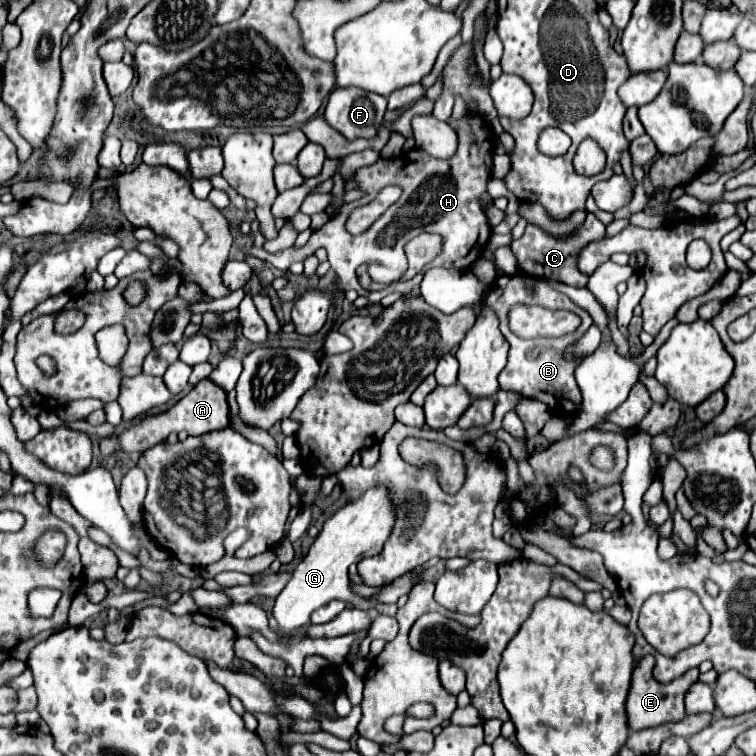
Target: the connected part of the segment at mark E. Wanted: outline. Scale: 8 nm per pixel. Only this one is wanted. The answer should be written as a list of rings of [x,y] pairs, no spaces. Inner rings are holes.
[[[643,656],[633,670],[633,682],[631,682],[629,698],[627,698],[629,728],[631,730],[643,730],[643,728],[657,726],[663,722],[681,720],[685,716],[685,704],[683,704],[685,692],[687,690],[677,690],[677,686],[671,686],[671,682],[667,682],[667,684],[657,682],[651,676],[651,656]]]

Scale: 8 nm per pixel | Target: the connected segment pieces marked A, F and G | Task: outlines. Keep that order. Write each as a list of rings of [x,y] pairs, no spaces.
[[[209,378],[201,380],[187,396],[183,396],[175,406],[171,406],[167,412],[157,414],[157,416],[149,416],[145,420],[141,420],[139,424],[131,426],[129,430],[121,432],[115,438],[105,438],[101,440],[101,452],[105,456],[117,452],[117,450],[125,450],[125,452],[145,452],[151,446],[165,442],[167,436],[171,432],[181,432],[187,430],[189,436],[203,436],[207,432],[213,430],[223,430],[229,426],[229,406],[227,406],[227,396],[225,390],[221,386],[217,386],[215,382],[211,382]]]
[[[335,88],[325,106],[325,120],[347,140],[373,138],[383,122],[387,98],[361,88]]]
[[[377,486],[367,490],[359,500],[345,504],[341,510],[337,510],[335,516],[325,522],[323,530],[311,544],[307,556],[301,558],[301,562],[293,568],[289,582],[277,596],[273,616],[277,620],[277,636],[281,644],[291,644],[297,638],[299,630],[303,630],[311,622],[311,614],[333,598],[341,598],[360,610],[376,609],[383,615],[395,617],[397,604],[379,603],[356,595],[349,588],[348,573],[351,564],[357,564],[361,558],[375,556],[381,552],[385,540],[391,534],[393,520],[393,504],[387,498],[387,490],[383,486]]]

